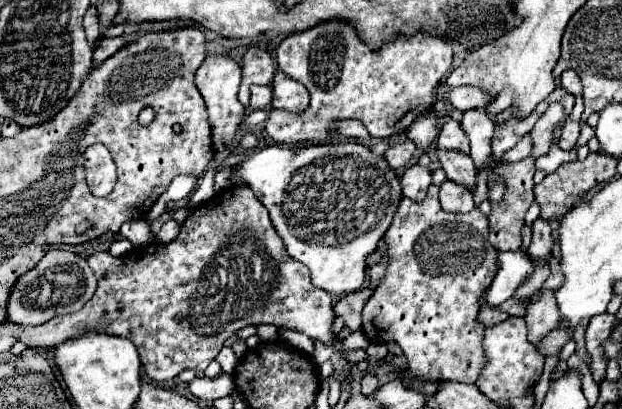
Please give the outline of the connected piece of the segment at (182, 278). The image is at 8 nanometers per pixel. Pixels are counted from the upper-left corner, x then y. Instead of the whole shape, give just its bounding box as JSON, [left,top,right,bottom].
[23,185,337,381]

